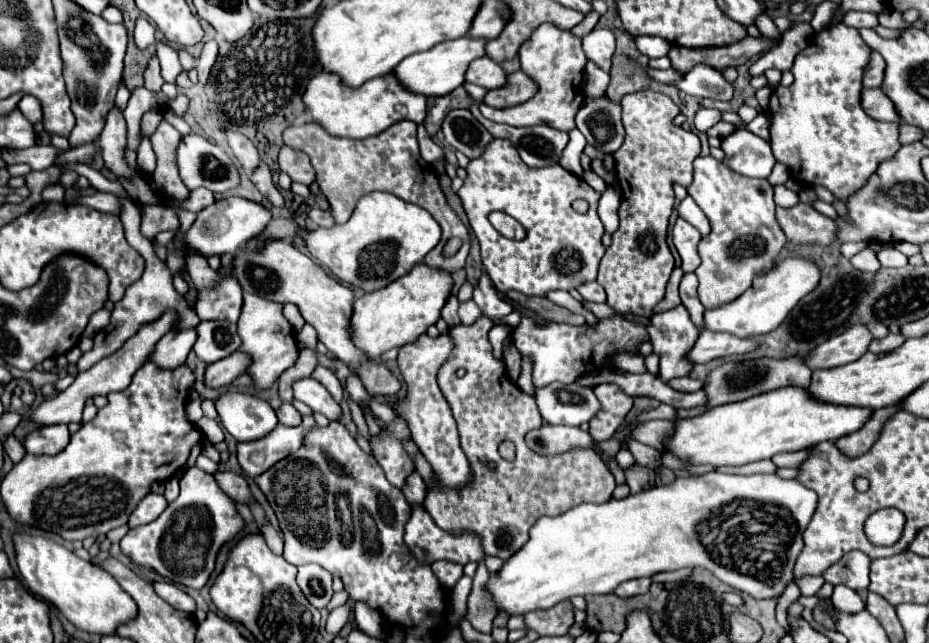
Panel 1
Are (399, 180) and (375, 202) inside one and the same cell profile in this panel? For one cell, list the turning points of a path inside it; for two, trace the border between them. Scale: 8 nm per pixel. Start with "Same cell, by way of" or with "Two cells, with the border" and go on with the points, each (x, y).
Two cells, with the border (335, 224), (346, 223), (352, 216), (358, 201), (374, 191), (388, 192), (408, 203), (419, 205), (422, 209), (426, 209), (436, 221)

